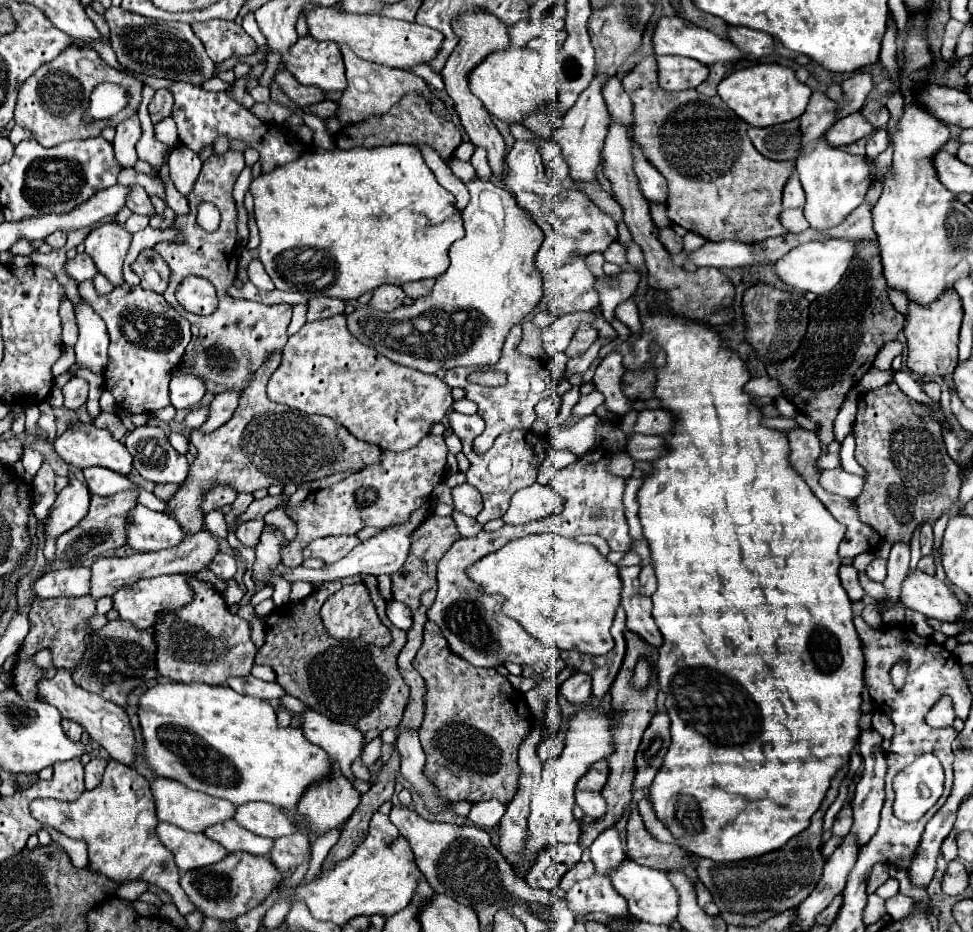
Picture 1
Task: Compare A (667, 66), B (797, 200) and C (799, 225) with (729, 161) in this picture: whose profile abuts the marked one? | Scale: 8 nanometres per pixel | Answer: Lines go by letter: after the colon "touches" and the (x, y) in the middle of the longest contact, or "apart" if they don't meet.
A: touches (660, 84)
B: touches (782, 189)
C: touches (781, 223)

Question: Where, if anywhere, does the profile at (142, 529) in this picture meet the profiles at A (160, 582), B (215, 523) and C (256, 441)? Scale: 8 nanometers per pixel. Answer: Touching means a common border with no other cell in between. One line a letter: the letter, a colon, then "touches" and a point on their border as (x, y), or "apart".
A: apart
B: apart
C: touches (176, 521)

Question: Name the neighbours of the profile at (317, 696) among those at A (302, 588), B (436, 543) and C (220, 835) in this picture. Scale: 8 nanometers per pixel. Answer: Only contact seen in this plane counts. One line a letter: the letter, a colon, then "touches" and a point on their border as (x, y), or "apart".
A: touches (302, 598)
B: touches (404, 679)
C: apart

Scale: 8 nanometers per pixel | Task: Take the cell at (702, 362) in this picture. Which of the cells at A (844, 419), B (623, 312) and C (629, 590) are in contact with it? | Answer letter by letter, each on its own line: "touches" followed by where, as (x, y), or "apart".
A: apart
B: touches (641, 330)
C: touches (656, 623)

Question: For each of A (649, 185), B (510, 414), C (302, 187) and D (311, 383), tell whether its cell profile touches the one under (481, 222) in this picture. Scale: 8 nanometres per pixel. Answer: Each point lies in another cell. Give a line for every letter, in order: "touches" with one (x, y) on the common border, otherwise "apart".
A: apart
B: touches (504, 341)
C: touches (453, 243)
D: touches (381, 353)

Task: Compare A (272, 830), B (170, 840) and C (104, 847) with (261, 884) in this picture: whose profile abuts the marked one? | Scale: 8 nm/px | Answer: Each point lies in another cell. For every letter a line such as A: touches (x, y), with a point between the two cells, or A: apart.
A: apart
B: touches (205, 865)
C: touches (185, 893)

